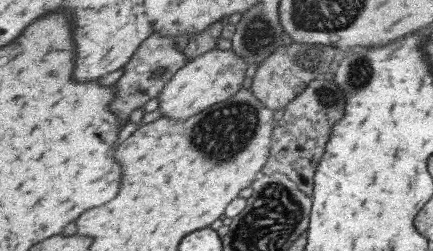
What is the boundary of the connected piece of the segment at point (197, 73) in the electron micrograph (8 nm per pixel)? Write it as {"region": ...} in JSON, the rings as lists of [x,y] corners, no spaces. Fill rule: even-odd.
{"region":[[[232,48],[213,49],[186,62],[169,79],[158,95],[161,117],[171,117],[175,120],[186,119],[206,108],[223,103],[223,100],[228,100],[242,87],[248,65],[248,62]]]}

